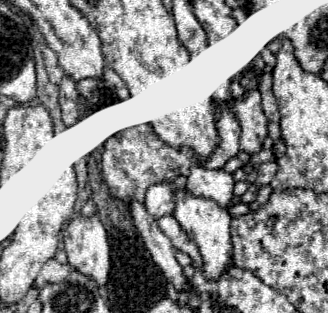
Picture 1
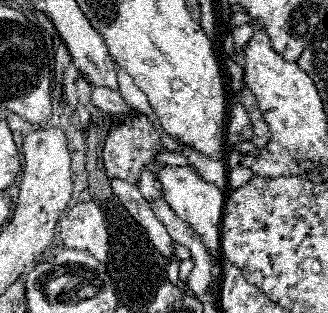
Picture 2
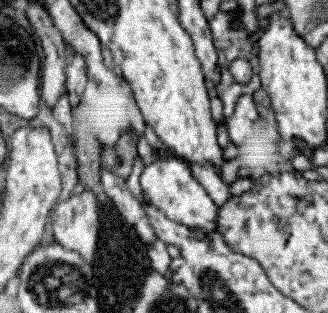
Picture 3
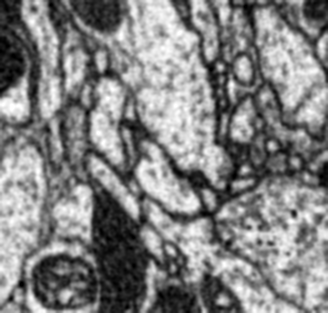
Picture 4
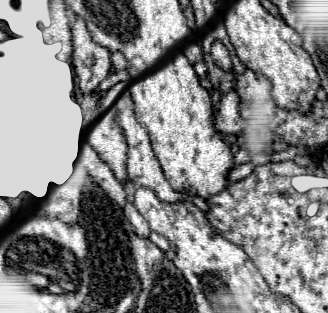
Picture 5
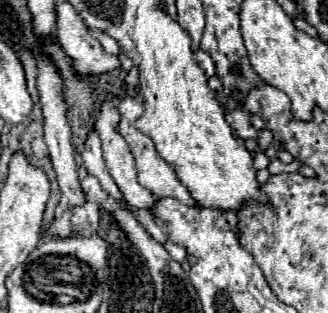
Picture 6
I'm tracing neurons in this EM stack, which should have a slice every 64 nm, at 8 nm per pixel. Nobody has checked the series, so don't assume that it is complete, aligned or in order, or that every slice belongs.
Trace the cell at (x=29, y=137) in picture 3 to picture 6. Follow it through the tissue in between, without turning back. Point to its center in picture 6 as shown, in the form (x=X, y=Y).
(x=14, y=232)

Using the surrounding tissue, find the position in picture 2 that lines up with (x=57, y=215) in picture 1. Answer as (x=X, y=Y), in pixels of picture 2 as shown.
(x=58, y=206)

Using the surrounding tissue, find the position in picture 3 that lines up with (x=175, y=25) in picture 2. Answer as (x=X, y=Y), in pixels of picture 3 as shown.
(x=160, y=22)

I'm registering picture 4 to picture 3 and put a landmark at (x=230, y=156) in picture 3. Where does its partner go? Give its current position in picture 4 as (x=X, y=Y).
(x=226, y=157)

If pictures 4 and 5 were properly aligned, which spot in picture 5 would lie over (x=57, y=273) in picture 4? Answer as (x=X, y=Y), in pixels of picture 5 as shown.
(x=33, y=258)

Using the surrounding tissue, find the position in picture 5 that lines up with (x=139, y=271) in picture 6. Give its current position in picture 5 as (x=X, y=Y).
(x=125, y=263)

